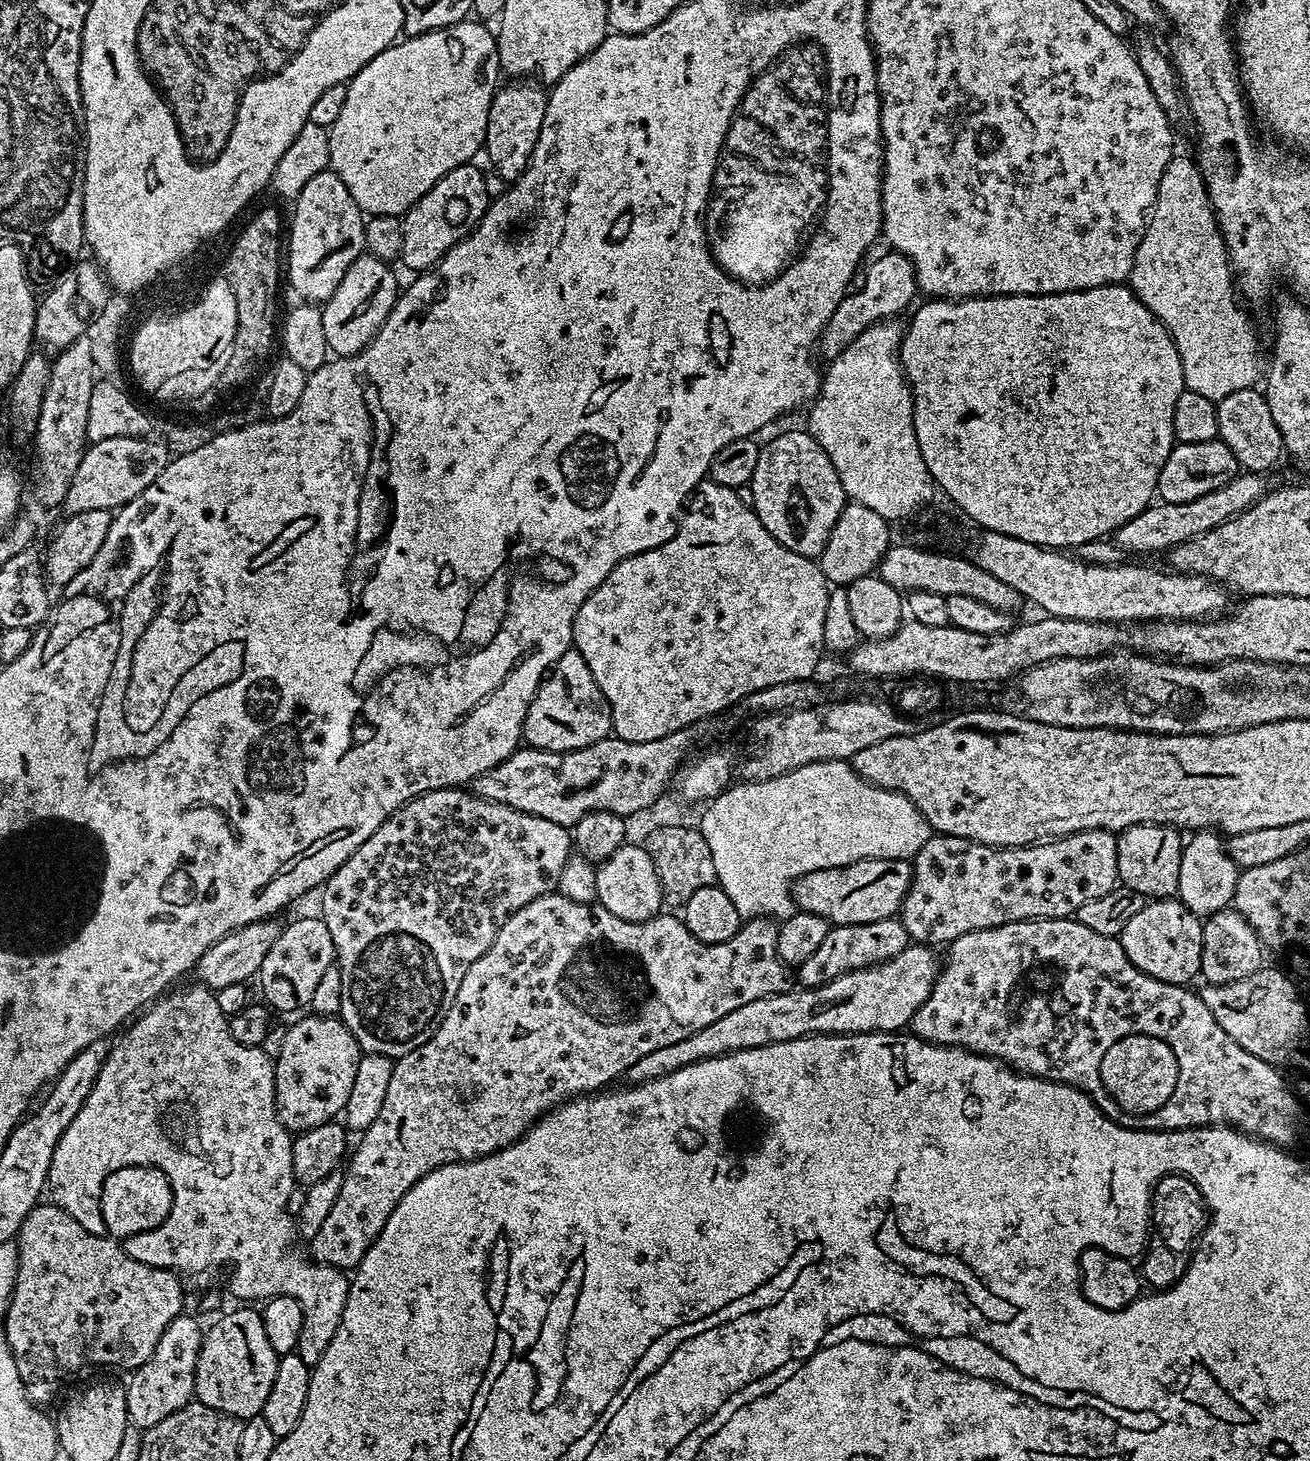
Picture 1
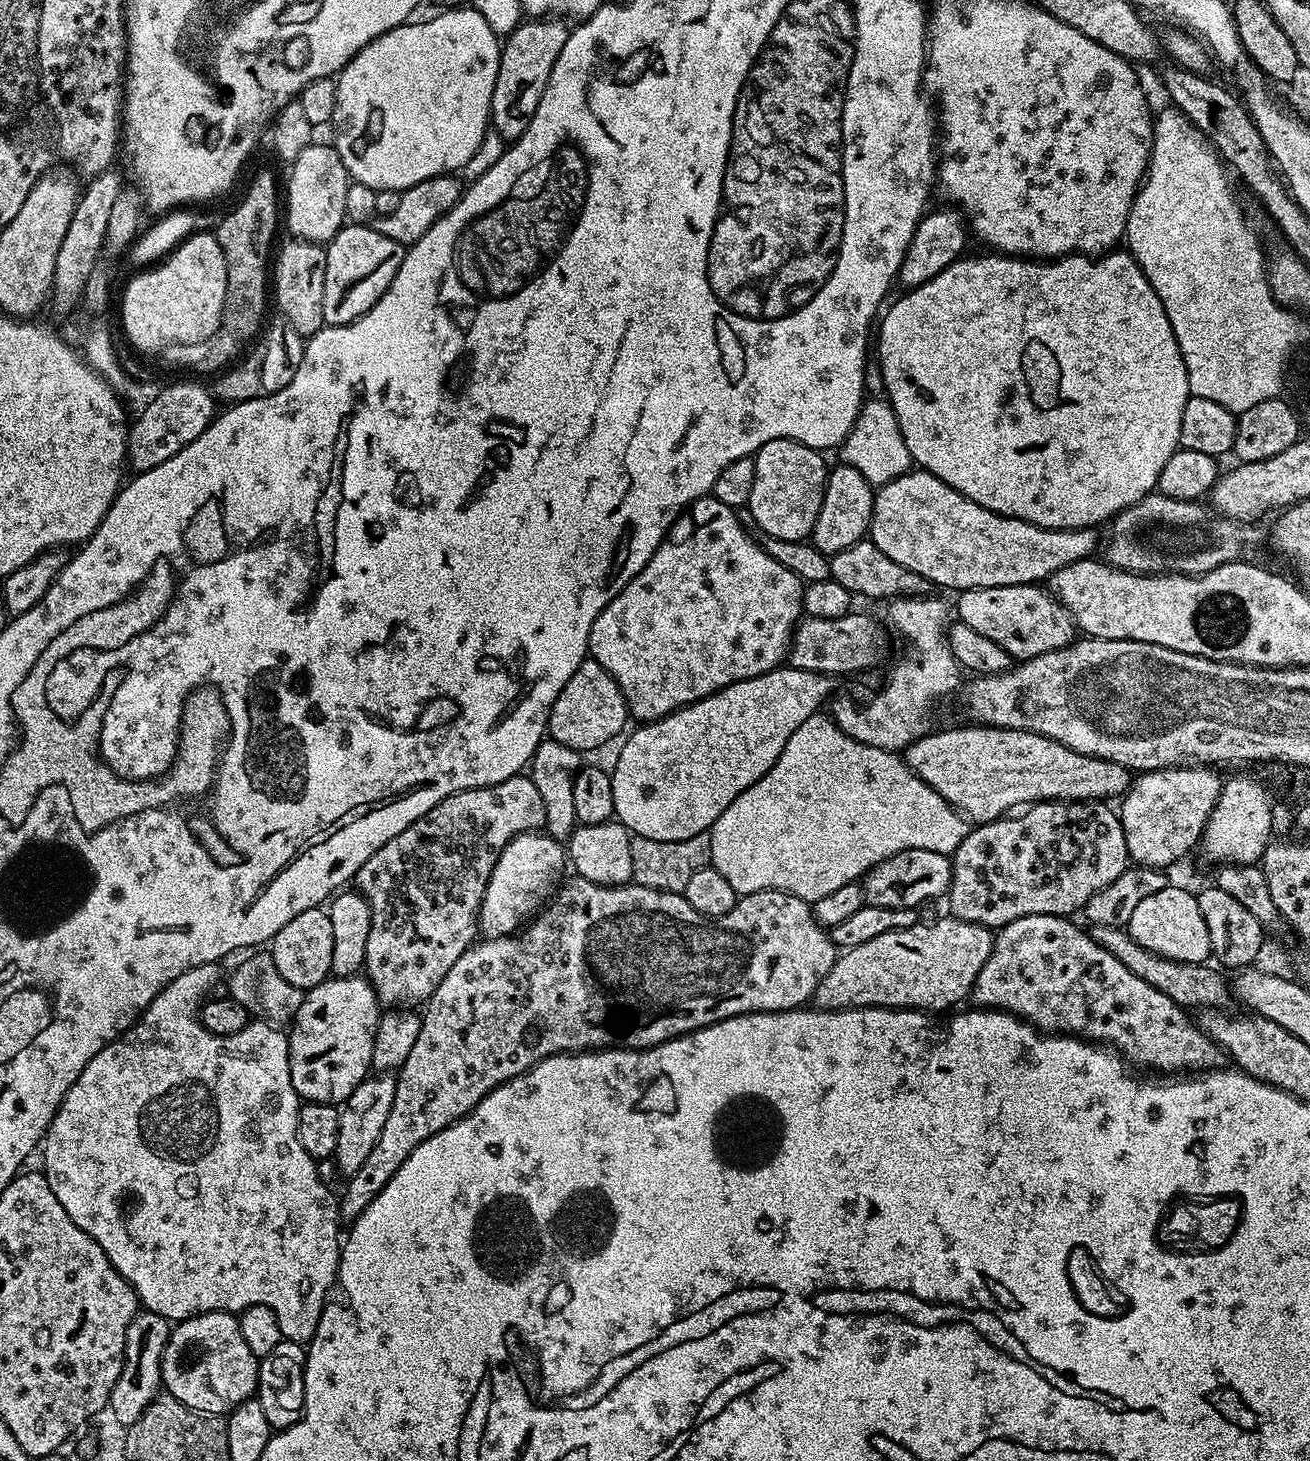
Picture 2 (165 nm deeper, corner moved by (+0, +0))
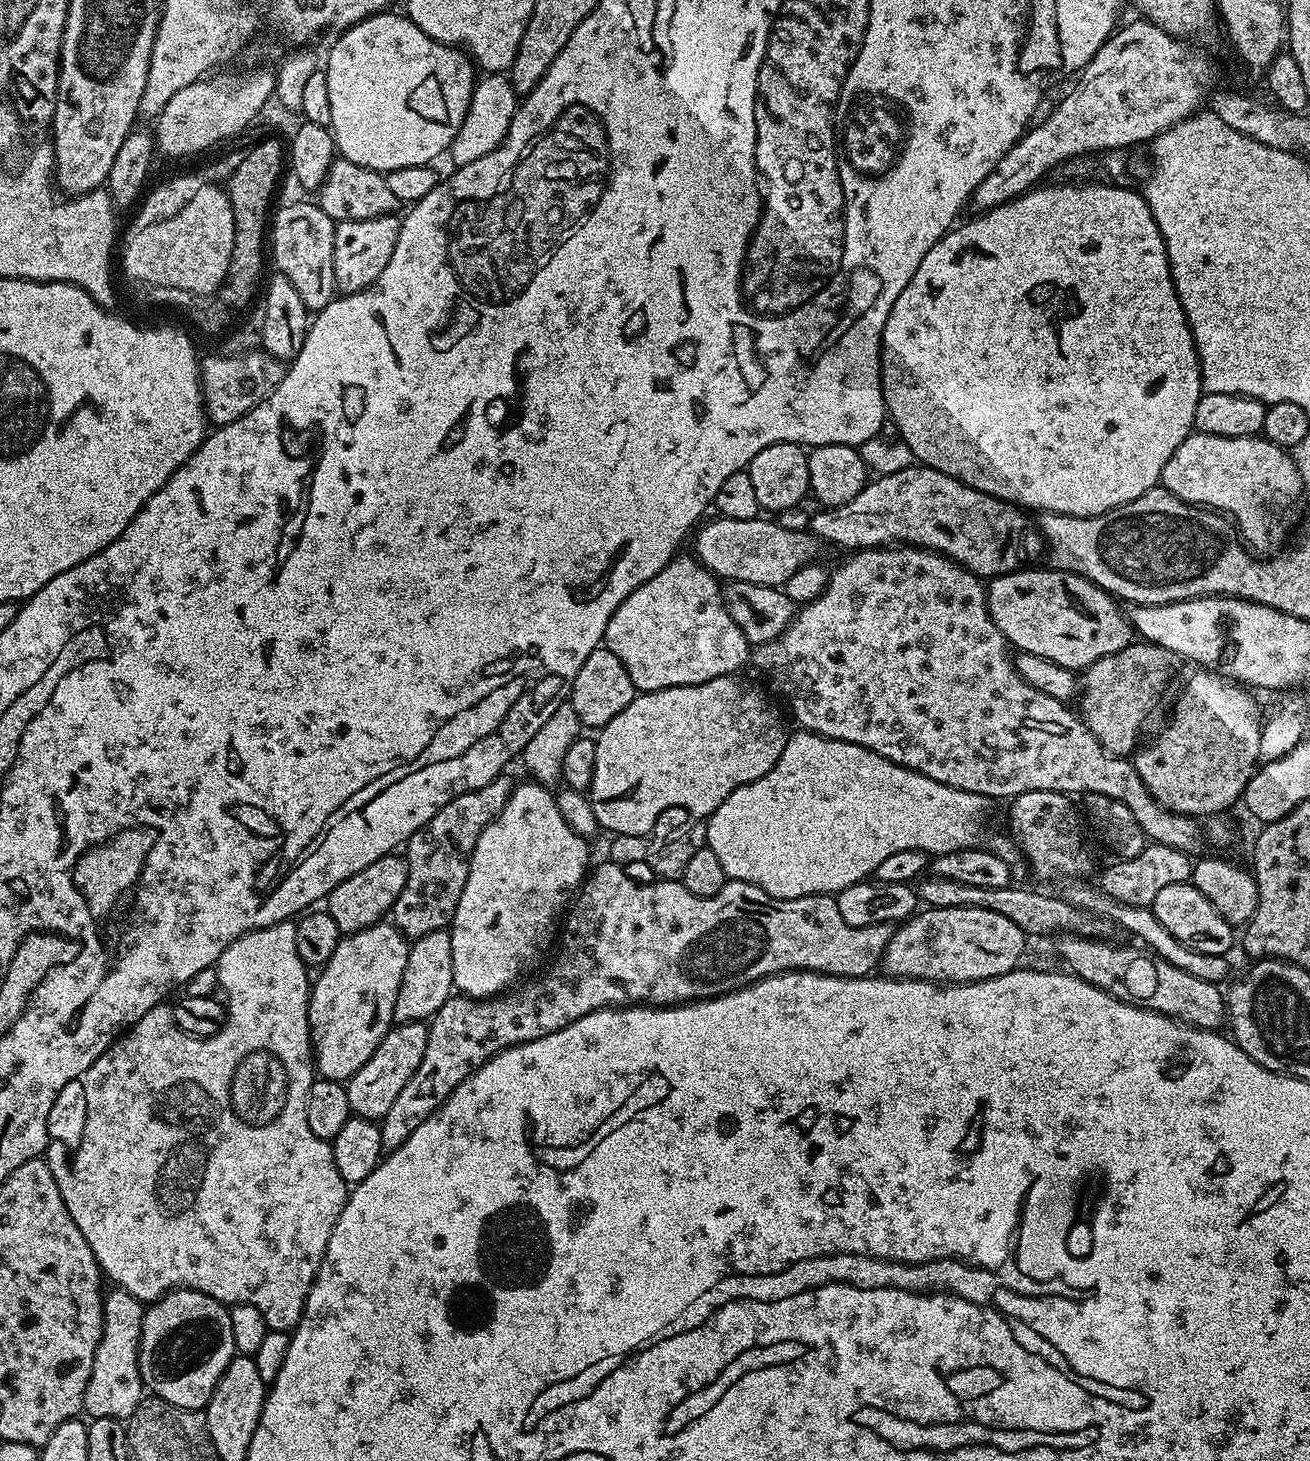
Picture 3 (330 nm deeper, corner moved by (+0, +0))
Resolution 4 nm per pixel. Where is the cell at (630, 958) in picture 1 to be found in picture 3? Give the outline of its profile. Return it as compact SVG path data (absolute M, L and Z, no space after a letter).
M603 862L591 869L584 877L584 883L580 885L567 909L566 915L562 920L562 931L558 936L558 947L555 949L556 957L552 960L552 965L545 970L544 976L537 980L532 980L529 984L521 983L511 990L487 998L477 998L475 996L466 996L463 994L454 994L446 1003L438 1009L427 1021L428 1037L426 1038L426 1054L422 1054L422 1062L418 1062L418 1070L414 1070L414 1075L395 1100L394 1106L384 1115L383 1120L379 1121L381 1132L381 1142L385 1149L391 1150L402 1146L426 1118L430 1118L435 1112L444 1105L449 1094L461 1084L467 1076L473 1076L481 1066L487 1062L491 1056L496 1056L502 1050L513 1048L515 1044L525 1044L534 1038L542 1038L546 1034L554 1034L566 1026L570 1026L578 1018L586 1014L596 1012L600 1008L614 1008L617 1006L680 1006L685 1002L693 1000L709 1000L712 996L725 996L728 992L736 988L745 988L746 985L752 984L755 980L761 980L767 976L776 976L780 972L821 972L824 976L845 976L854 978L855 976L867 976L877 971L878 965L883 961L884 951L890 942L894 931L891 924L875 924L874 926L850 926L849 923L842 919L842 914L836 905L835 895L814 895L794 898L793 900L783 900L782 898L771 897L766 890L746 882L729 879L728 883L718 890L718 894L713 896L699 896L690 894L686 886L680 880L666 880L663 878L653 879L653 884L635 884L627 876L625 869L619 864Z

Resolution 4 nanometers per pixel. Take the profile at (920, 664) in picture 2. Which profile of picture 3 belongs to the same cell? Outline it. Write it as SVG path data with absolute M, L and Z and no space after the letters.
M885 546L883 548L865 548L851 553L849 560L844 560L835 569L831 569L826 590L814 602L803 605L793 615L792 624L778 638L765 644L757 644L751 649L750 664L758 671L765 672L768 680L784 695L788 703L787 711L797 720L799 727L805 732L817 732L831 740L841 740L862 746L866 750L874 750L890 762L906 766L918 774L926 774L926 778L934 778L934 782L942 782L946 786L954 786L958 790L966 790L974 794L982 794L999 798L1008 796L1015 798L1033 792L1034 790L1050 790L1065 794L1102 794L1116 799L1126 806L1134 816L1134 820L1144 832L1145 837L1153 844L1174 846L1174 850L1182 850L1196 858L1205 851L1206 839L1201 825L1191 816L1182 816L1172 812L1158 803L1148 793L1138 770L1132 765L1131 759L1123 756L1112 756L1090 734L1083 719L1075 711L1068 709L1069 705L1058 698L1050 698L1050 694L1042 694L1042 690L1034 690L1030 682L1020 677L1013 657L1008 657L1010 645L1008 639L994 626L988 617L988 598L986 584L981 577L976 576L969 568L962 567L948 556L940 552L930 552L926 548L911 546Z

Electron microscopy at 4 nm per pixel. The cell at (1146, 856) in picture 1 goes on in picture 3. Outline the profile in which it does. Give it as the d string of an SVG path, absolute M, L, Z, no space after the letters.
M1196 670L1196 673L1185 682L1180 688L1180 693L1176 696L1176 705L1172 708L1172 717L1164 724L1164 729L1149 742L1148 745L1137 747L1134 755L1131 757L1132 765L1138 770L1146 790L1163 808L1168 808L1172 812L1177 812L1182 816L1191 816L1193 818L1205 818L1216 813L1227 813L1232 803L1239 801L1243 797L1246 786L1250 782L1253 772L1256 771L1261 763L1260 759L1260 730L1262 727L1261 717L1256 717L1256 700L1245 685L1228 679L1218 672L1211 670Z

